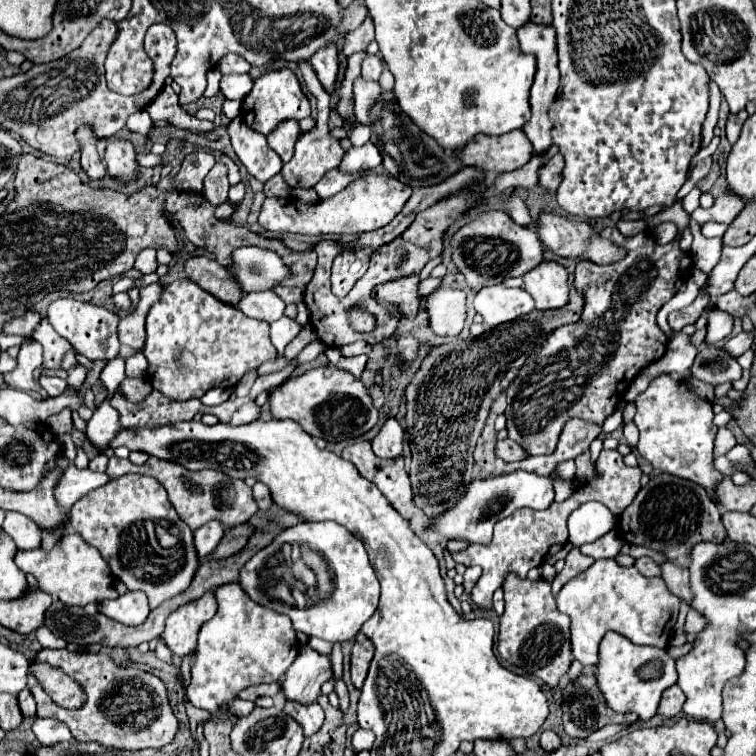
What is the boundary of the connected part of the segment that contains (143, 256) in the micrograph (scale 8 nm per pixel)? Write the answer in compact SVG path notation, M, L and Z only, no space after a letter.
M145 249L139 253L135 261L135 269L141 273L155 273L157 271L157 259L155 259L155 249Z

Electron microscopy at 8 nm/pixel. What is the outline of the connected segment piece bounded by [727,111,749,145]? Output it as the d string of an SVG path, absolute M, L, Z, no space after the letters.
M739 111L737 115L729 115L729 121L727 121L727 139L729 139L731 145L737 141L739 133L741 133L741 127L743 127L747 117L749 117L747 111Z

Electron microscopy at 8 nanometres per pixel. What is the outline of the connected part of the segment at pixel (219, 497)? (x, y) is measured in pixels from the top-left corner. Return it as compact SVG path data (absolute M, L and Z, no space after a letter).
M109 457L107 475L113 479L113 477L121 477L123 473L141 473L141 475L155 477L167 489L169 501L173 503L173 507L181 515L181 519L185 523L189 523L191 529L199 529L209 519L219 519L225 527L235 527L235 525L249 521L257 513L257 505L253 501L251 489L241 479L233 479L233 477L225 475L223 471L213 471L213 469L189 471L189 469L181 467L179 463L169 463L169 461L157 459L157 457L149 457L145 465L133 465L133 463L129 463L129 459Z

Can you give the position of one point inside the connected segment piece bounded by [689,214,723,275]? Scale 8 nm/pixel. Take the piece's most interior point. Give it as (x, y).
(705, 253)

